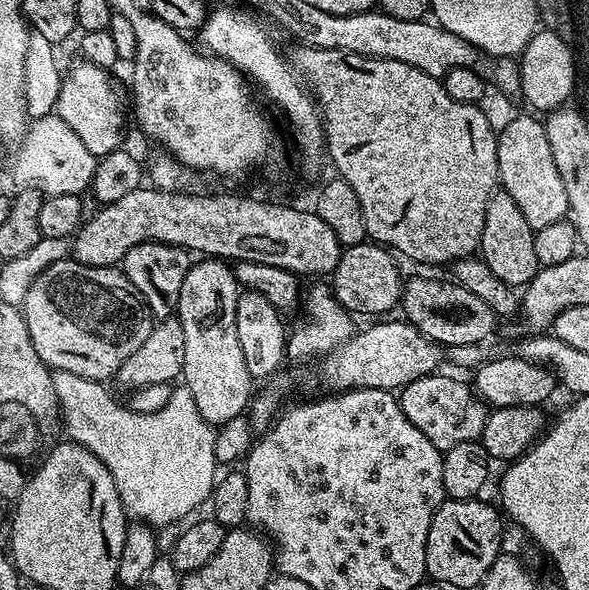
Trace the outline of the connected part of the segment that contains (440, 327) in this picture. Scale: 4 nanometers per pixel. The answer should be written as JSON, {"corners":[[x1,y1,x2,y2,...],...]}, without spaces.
{"corners":[[414,277,402,287,400,309,403,309,405,320,417,327,430,341,447,347,456,344,483,344,494,333,500,324,500,318,494,313,480,295,472,295,463,285,453,280,441,281,438,277]]}

